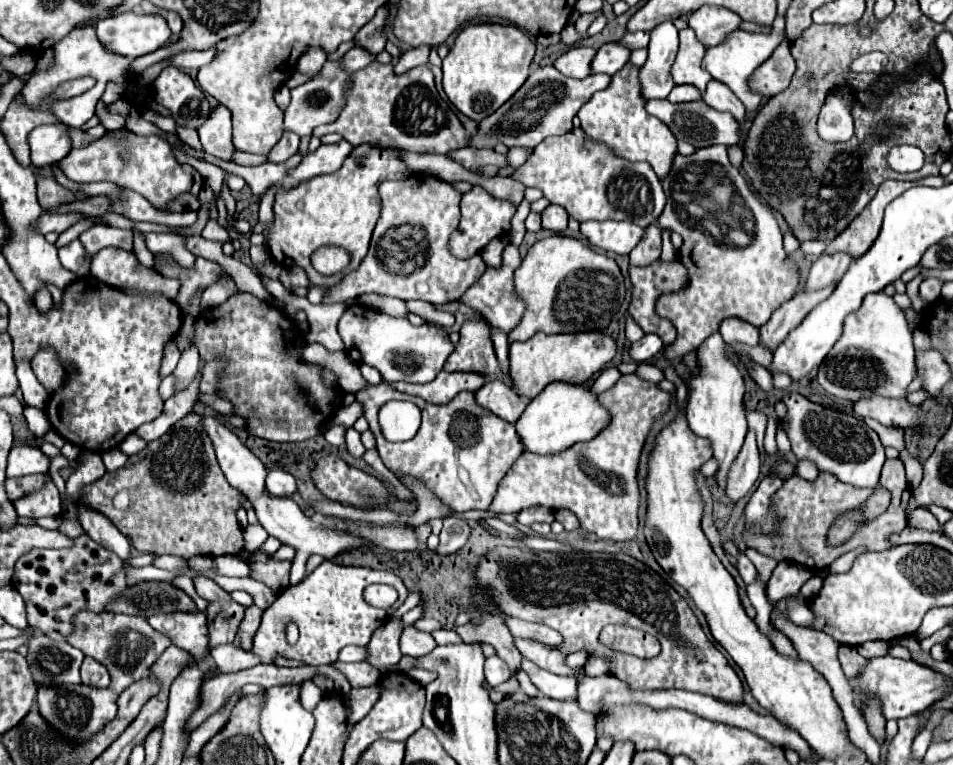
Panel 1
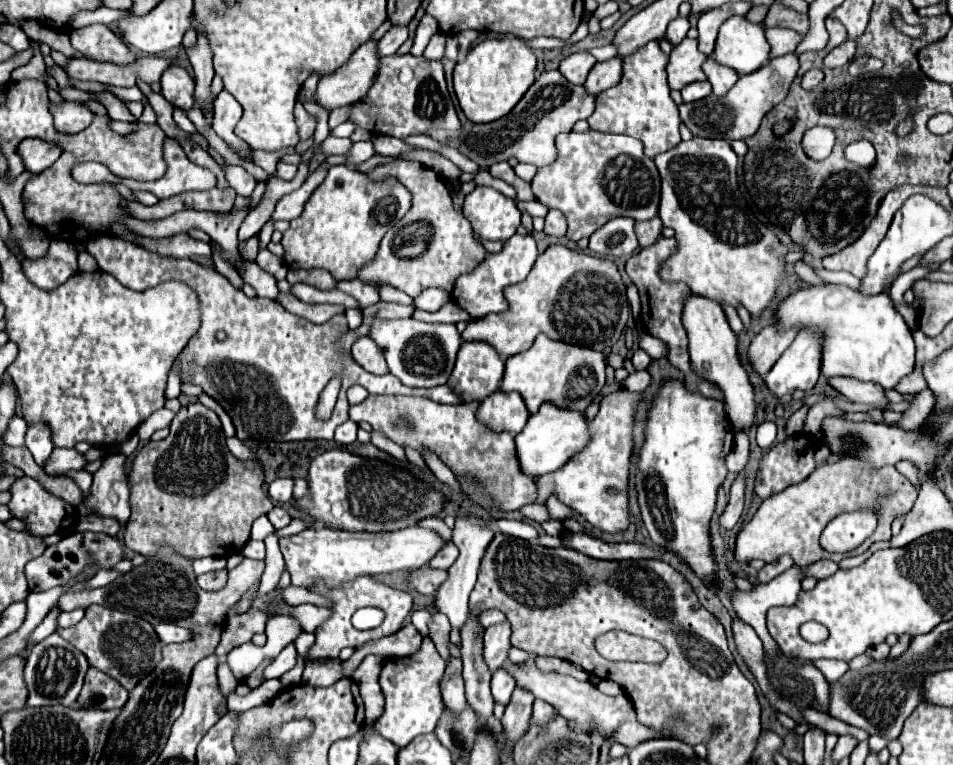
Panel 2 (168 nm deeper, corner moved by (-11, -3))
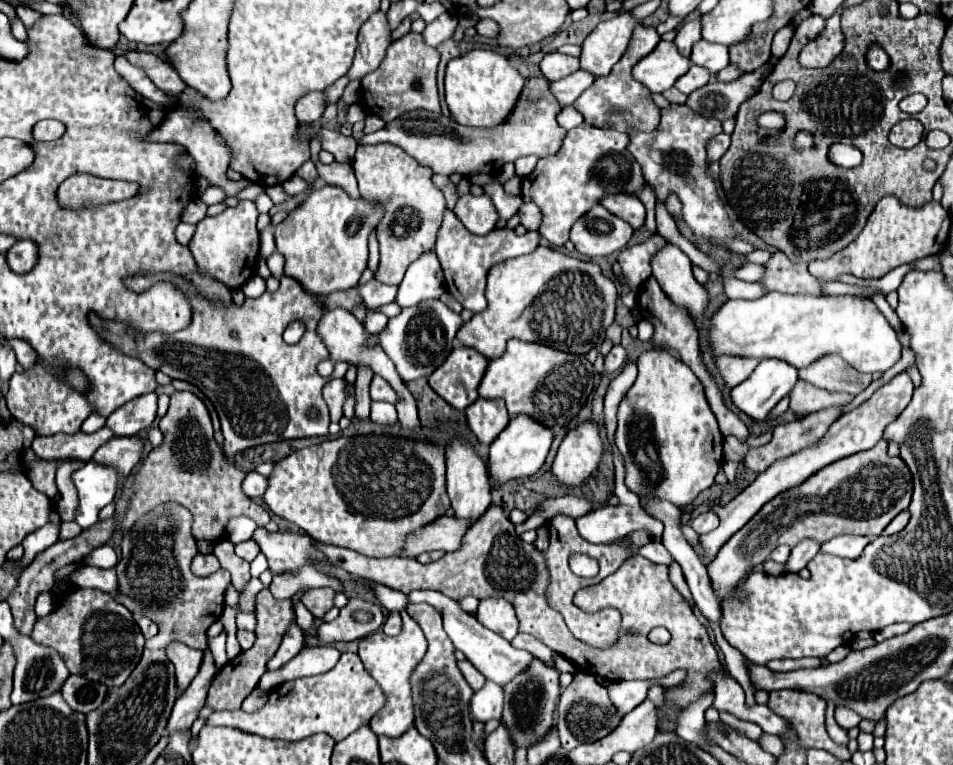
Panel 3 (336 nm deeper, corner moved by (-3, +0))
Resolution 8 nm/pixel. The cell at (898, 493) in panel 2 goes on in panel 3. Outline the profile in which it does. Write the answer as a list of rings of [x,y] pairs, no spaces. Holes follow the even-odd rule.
[[[881,439],[875,447],[823,467],[803,485],[789,489],[763,505],[761,511],[753,515],[753,519],[725,543],[717,557],[707,565],[711,587],[715,589],[715,595],[723,599],[723,593],[729,593],[735,585],[739,585],[755,565],[769,557],[777,545],[795,547],[805,537],[815,537],[825,543],[835,535],[845,533],[877,537],[895,515],[909,507],[911,493],[911,471],[901,457],[887,455],[887,441]]]

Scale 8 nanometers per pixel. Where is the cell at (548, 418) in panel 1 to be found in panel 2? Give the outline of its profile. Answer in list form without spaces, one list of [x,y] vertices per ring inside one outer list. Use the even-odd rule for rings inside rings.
[[[551,402],[541,404],[539,412],[529,416],[527,426],[515,436],[521,470],[531,478],[555,472],[557,468],[563,468],[563,464],[567,464],[567,460],[571,460],[575,454],[579,454],[589,442],[591,442],[591,432],[589,432],[589,420],[587,420],[585,412],[565,410]]]

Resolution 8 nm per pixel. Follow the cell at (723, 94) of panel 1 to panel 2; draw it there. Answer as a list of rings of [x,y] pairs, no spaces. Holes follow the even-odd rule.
[[[709,58],[703,66],[711,86],[713,86],[713,94],[715,96],[725,96],[733,86],[735,82],[739,80],[739,74],[727,66],[721,66],[721,64],[715,64],[713,58]]]

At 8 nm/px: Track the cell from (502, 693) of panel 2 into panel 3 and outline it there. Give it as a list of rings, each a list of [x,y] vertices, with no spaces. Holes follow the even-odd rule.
[[[487,681],[481,691],[477,691],[471,699],[471,715],[479,723],[487,723],[491,719],[501,719],[503,711],[503,689],[493,681]]]

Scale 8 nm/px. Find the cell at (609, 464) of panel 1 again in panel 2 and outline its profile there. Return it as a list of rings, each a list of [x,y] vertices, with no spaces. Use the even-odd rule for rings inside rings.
[[[617,390],[613,394],[603,396],[599,414],[589,422],[589,428],[591,428],[591,434],[593,434],[589,446],[583,452],[579,452],[577,456],[573,456],[557,472],[535,478],[535,486],[537,486],[537,500],[535,502],[545,504],[549,500],[549,496],[555,494],[559,498],[559,502],[577,510],[593,528],[599,528],[601,532],[607,532],[607,534],[625,532],[629,528],[629,520],[631,520],[629,490],[627,488],[629,488],[629,464],[631,464],[631,456],[633,456],[633,446],[635,446],[633,426],[637,422],[637,408],[639,408],[641,400],[643,400],[641,394],[629,392],[629,390]]]

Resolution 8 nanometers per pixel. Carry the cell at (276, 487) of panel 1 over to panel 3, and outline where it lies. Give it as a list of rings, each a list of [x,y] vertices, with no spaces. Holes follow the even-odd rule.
[[[251,471],[251,473],[245,475],[245,479],[243,479],[243,483],[241,483],[241,489],[243,489],[243,493],[245,493],[247,497],[259,499],[259,497],[263,497],[263,493],[265,493],[265,489],[267,489],[267,477]]]

